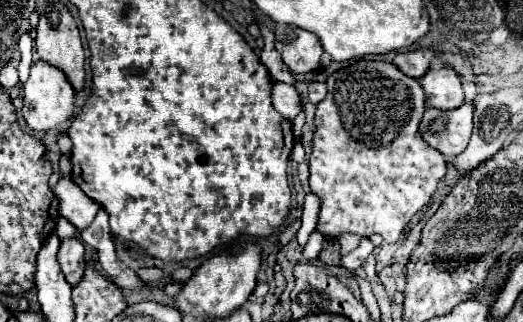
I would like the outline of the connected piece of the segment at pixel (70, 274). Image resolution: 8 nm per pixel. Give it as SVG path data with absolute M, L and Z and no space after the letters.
M62 239L58 251L58 263L66 281L76 285L84 273L84 245L80 239Z

